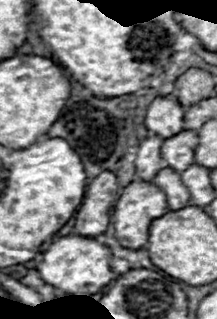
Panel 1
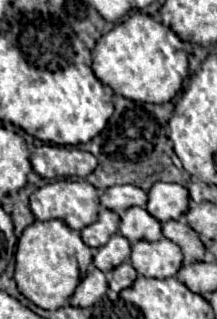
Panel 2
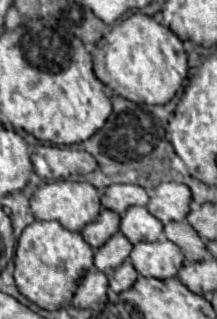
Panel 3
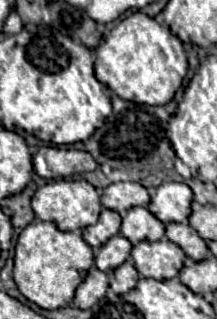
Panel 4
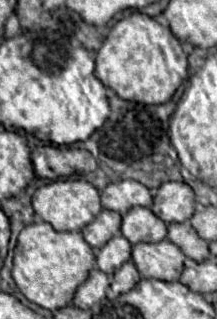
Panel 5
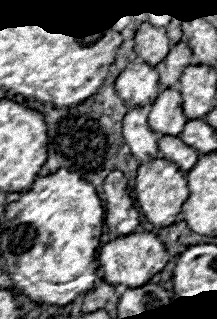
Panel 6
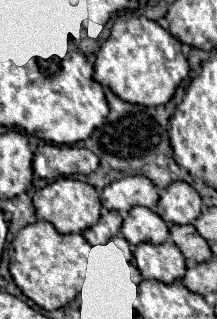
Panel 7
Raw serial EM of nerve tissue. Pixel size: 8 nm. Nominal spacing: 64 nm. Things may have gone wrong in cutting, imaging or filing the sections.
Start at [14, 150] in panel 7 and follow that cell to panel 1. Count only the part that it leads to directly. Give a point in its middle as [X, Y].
[81, 264]

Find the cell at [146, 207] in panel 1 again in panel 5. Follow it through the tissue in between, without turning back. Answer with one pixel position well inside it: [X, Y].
[69, 205]

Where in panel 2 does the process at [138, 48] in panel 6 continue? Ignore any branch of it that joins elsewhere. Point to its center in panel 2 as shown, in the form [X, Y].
[208, 221]

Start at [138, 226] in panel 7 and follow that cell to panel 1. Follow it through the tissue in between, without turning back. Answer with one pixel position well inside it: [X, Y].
[179, 151]

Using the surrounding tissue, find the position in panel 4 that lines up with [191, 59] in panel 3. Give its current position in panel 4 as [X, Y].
[191, 59]

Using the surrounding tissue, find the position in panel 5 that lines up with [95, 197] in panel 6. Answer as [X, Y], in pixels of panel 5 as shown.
[74, 139]

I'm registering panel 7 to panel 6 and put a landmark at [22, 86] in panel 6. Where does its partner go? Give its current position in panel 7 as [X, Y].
[197, 89]

